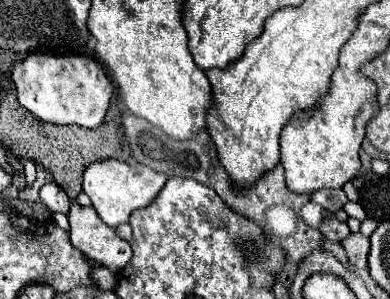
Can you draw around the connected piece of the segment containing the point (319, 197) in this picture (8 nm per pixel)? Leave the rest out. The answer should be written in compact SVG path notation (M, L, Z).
M321 189L311 195L311 201L319 203L329 213L335 213L335 211L343 209L343 205L347 203L347 197L345 197L343 189Z

